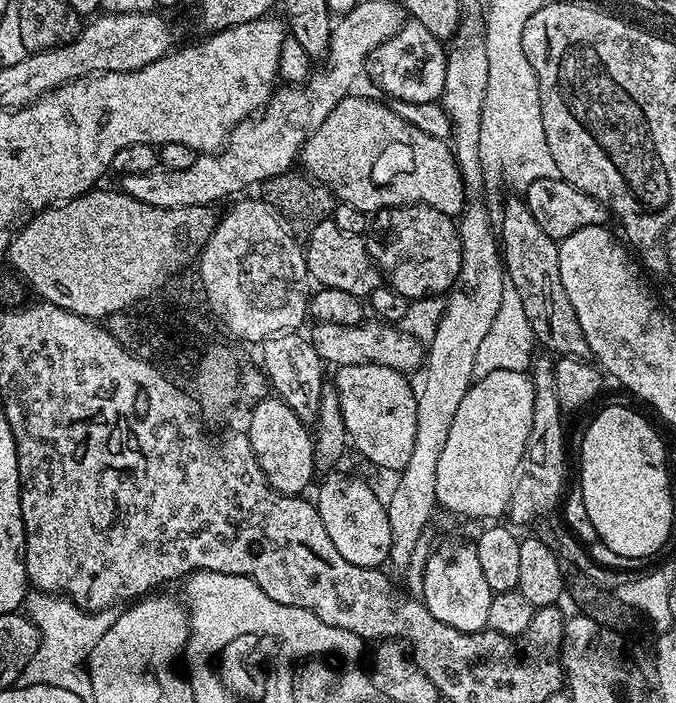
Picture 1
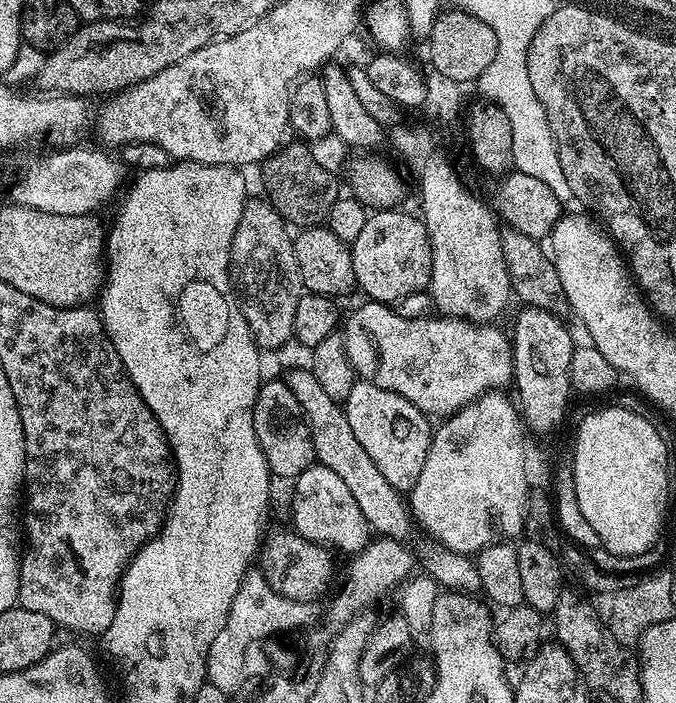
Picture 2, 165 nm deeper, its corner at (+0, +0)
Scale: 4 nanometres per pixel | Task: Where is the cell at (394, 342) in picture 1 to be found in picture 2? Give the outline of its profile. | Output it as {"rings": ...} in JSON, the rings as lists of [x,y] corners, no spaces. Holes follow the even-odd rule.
{"rings":[[[364,302],[361,308],[356,308],[348,316],[348,321],[343,321],[342,335],[344,337],[344,345],[346,346],[346,354],[352,363],[352,369],[357,374],[357,377],[362,380],[368,380],[374,386],[382,386],[382,390],[390,390],[394,394],[398,394],[402,398],[406,398],[406,402],[410,402],[414,406],[418,406],[418,410],[423,412],[429,418],[447,418],[454,412],[459,412],[461,408],[465,408],[467,404],[471,404],[473,400],[484,395],[486,392],[493,390],[504,390],[513,383],[512,379],[512,346],[507,335],[504,336],[498,329],[492,328],[491,323],[480,322],[476,323],[470,320],[458,320],[454,316],[445,316],[443,314],[433,314],[424,318],[402,318],[402,314],[396,312],[395,307],[378,304],[375,302]]]}

